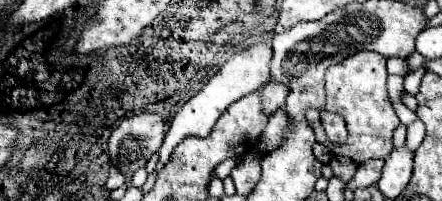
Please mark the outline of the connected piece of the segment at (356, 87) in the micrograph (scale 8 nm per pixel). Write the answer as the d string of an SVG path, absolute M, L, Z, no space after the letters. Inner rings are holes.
M361 50L353 56L347 56L343 62L331 66L325 74L327 78L327 104L325 110L327 112L335 112L339 114L349 130L349 138L345 144L333 144L323 126L321 126L321 118L317 110L309 110L307 112L307 120L315 130L317 142L327 146L331 150L331 154L335 156L345 156L351 158L353 162L365 162L369 158L387 158L393 150L393 130L399 126L399 118L393 110L393 104L389 100L387 94L387 68L385 68L385 58L377 52L367 52Z

